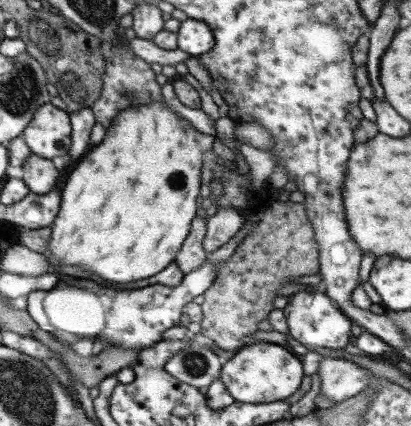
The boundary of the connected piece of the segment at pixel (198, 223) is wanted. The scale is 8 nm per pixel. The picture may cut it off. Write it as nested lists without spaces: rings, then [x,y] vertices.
[[[195,215],[188,235],[184,238],[173,262],[181,269],[182,276],[198,269],[205,262],[206,253],[202,249],[201,241],[205,234],[205,219]]]

